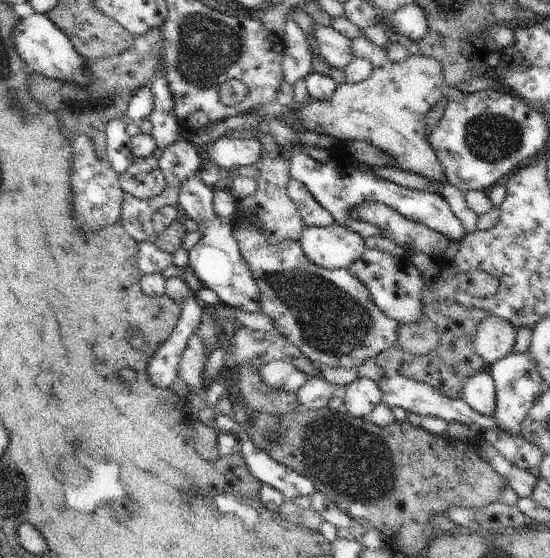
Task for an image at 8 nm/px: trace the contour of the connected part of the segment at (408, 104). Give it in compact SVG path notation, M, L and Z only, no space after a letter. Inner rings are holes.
M364 34L351 40L351 52L356 58L366 58L373 64L371 75L358 84L338 85L333 95L324 102L313 100L307 105L296 106L294 123L300 122L305 130L316 133L320 142L329 145L341 141L367 141L369 145L381 149L392 157L394 162L387 166L395 166L399 171L417 173L433 183L447 182L443 166L439 163L425 135L425 127L427 127L425 117L447 91L442 63L438 59L428 58L419 53L408 55L403 61L393 62L387 57L385 47L374 46Z

